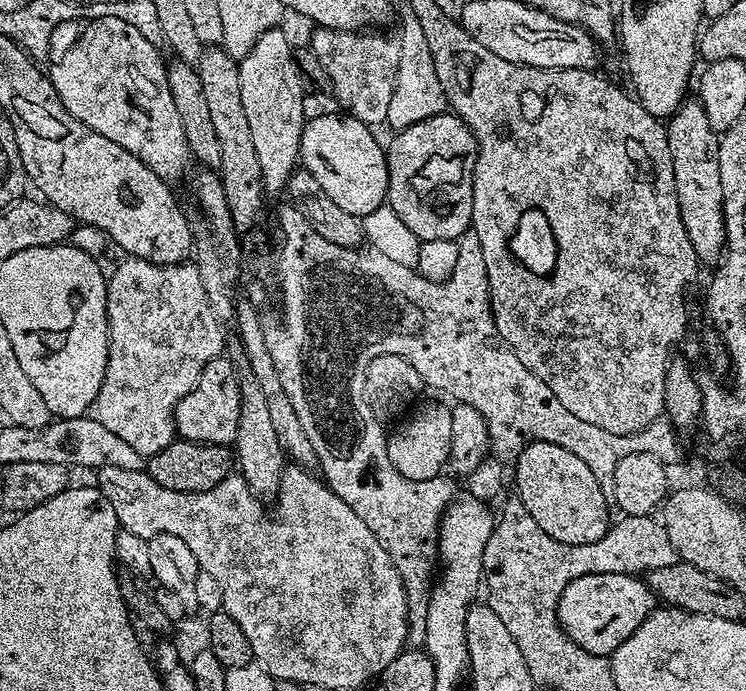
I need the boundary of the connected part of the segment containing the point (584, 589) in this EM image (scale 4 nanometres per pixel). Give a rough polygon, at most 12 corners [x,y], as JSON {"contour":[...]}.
{"contour":[[639,575],[570,581],[556,613],[595,656],[638,630],[658,600]]}

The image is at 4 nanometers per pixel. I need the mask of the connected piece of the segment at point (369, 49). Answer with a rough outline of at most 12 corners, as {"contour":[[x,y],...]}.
{"contour":[[317,27],[312,53],[347,115],[388,118],[399,43]]}

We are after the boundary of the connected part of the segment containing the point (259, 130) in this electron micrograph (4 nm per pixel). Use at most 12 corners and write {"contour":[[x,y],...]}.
{"contour":[[271,28],[239,61],[265,193],[301,163],[305,77]]}

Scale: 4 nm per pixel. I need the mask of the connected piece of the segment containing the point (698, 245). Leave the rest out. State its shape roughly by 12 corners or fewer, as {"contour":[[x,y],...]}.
{"contour":[[688,98],[666,124],[682,222],[705,264],[725,255],[720,141]]}

